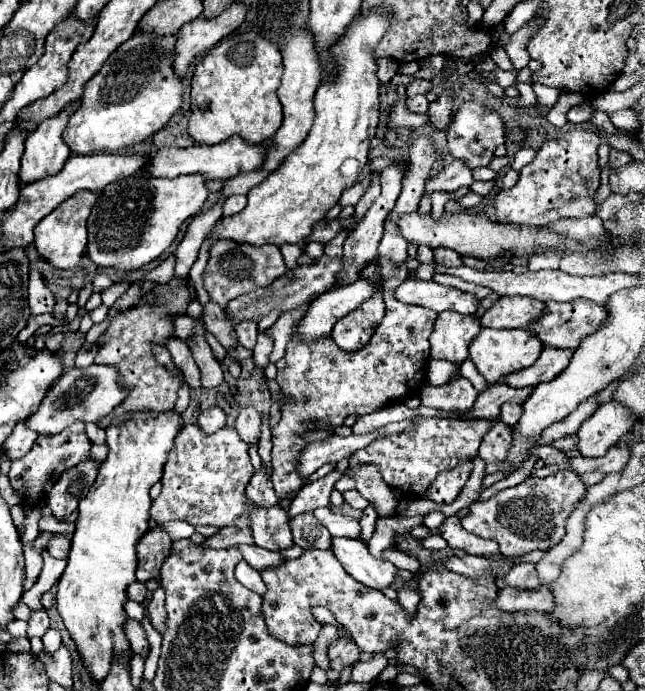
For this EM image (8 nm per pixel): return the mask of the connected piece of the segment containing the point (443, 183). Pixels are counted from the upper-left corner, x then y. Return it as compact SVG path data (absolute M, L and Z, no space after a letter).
M454 160L448 164L442 172L438 172L430 182L426 182L426 192L452 192L452 188L470 186L474 182L472 170L466 166L466 162Z

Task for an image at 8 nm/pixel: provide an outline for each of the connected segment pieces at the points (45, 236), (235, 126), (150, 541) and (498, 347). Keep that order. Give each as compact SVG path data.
M78 192L76 196L72 196L70 200L62 202L54 212L50 212L44 220L38 222L38 226L34 228L34 236L36 236L36 248L38 254L44 256L50 264L54 264L56 268L74 268L86 250L86 220L90 216L90 210L96 202L96 194L94 192Z
M232 34L216 44L196 62L188 134L200 144L218 144L234 134L248 142L272 138L282 124L282 106L276 96L282 70L278 46L258 34Z
M158 526L142 536L142 540L138 542L138 570L136 570L138 582L146 582L160 574L162 560L170 554L170 546L172 546L170 536Z
M482 328L478 338L472 340L470 344L470 358L476 364L478 372L490 382L496 384L498 378L522 370L526 366L532 366L536 358L542 352L542 342L534 336L534 332L526 328L512 328L512 330L494 330L494 328Z

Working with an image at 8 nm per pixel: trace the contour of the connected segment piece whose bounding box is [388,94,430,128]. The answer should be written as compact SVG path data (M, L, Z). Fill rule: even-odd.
M400 94L396 106L392 108L390 116L388 116L388 126L404 126L404 128L422 128L424 124L430 122L428 118L428 112L426 114L412 114L406 110L404 106L404 96Z

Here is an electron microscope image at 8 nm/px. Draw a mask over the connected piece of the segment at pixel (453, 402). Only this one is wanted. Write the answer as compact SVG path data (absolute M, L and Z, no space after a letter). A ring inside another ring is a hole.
M464 376L452 378L444 386L436 386L436 388L426 386L420 392L422 406L432 406L432 408L440 408L440 410L460 410L460 412L470 410L476 396L478 396L478 392L470 384L470 380Z

